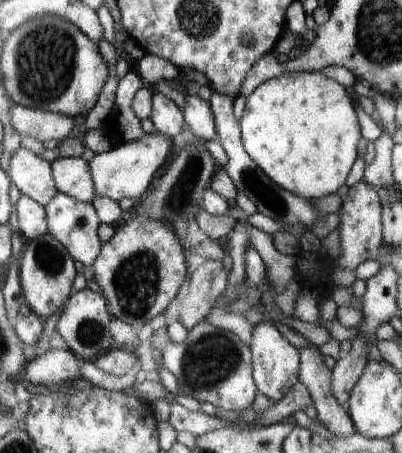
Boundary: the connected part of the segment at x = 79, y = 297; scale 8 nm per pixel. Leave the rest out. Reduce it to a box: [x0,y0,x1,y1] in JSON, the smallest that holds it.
[55,288,117,362]

